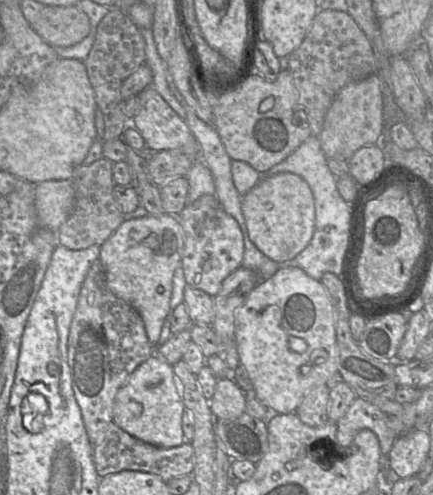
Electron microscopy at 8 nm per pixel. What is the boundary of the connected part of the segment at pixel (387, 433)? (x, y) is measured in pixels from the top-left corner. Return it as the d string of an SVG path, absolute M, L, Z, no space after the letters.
M357 397L350 405L347 412L337 422L337 450L342 450L352 446L357 433L362 429L372 430L378 437L380 443L380 451L383 455L387 455L398 435L388 426L388 415L382 412L378 407L371 402Z

